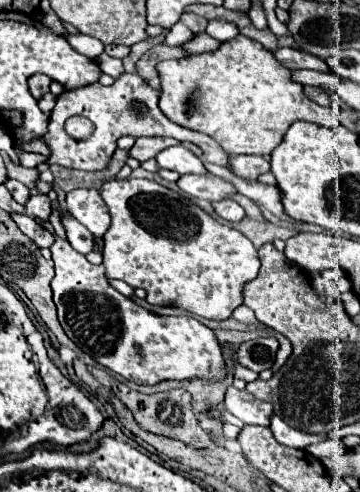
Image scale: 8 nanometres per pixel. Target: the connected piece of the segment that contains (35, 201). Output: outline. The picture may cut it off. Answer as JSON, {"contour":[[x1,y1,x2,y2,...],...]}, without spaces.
{"contour":[[34,194,26,202,26,214,32,218,38,218,42,222,48,222,52,208,50,208,50,198,46,194]]}

